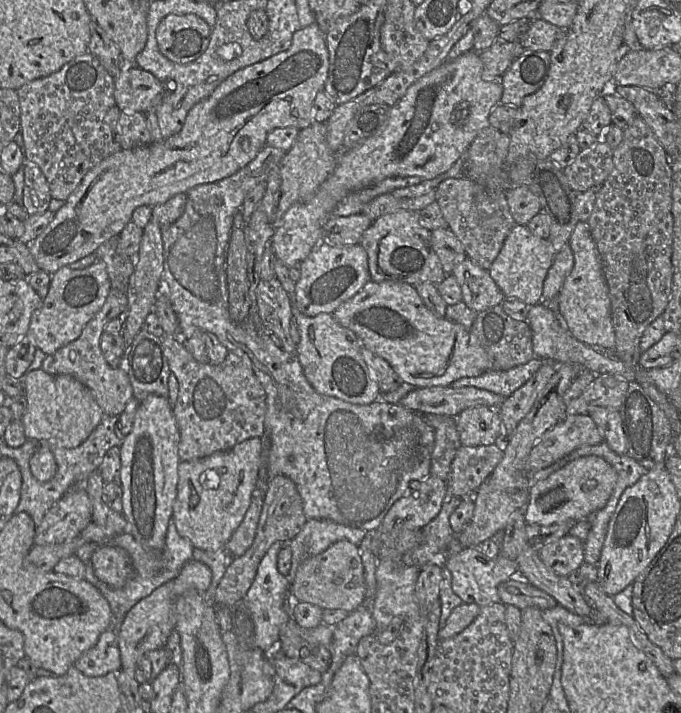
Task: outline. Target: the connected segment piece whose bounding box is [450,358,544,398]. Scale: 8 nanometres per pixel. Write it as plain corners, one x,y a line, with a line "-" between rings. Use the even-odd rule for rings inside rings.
534,358
526,364
518,365
506,371
489,370
480,376
461,378
450,387
474,387
508,398
522,387
543,363
543,361

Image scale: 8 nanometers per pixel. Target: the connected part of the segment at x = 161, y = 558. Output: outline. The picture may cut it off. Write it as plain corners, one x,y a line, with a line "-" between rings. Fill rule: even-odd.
173,517
170,519
167,534
165,539
165,545
161,552
152,551
144,548
139,542
135,540
130,532
109,538
104,545
118,546
126,550
131,557
133,564
133,573
121,588
112,588
106,583
100,581
94,573
92,565
92,555
94,551
100,546
94,542
86,542
76,551
76,556
85,565
85,580
96,587
100,593
108,601
114,620
124,621
128,612
136,605
141,599
150,595
156,588
163,585
175,578
185,563
193,559
193,546
183,536
181,536
176,528

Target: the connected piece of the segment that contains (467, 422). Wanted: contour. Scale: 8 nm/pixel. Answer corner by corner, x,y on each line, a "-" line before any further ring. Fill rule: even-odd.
485,406
471,407
456,417
460,444
464,447
479,447
497,444
503,428
496,409

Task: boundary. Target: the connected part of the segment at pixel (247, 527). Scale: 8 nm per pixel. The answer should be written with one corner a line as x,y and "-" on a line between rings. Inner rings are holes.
254,490
250,506
242,522
227,542
225,546
226,552
233,557
241,556
252,545
262,512
265,495
266,492
263,490

